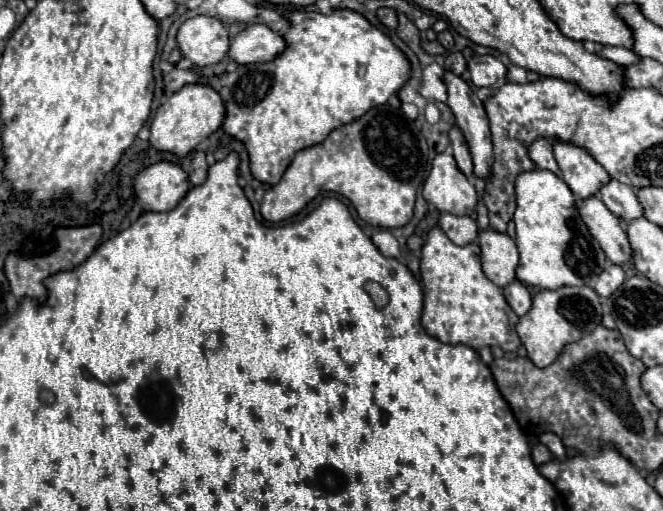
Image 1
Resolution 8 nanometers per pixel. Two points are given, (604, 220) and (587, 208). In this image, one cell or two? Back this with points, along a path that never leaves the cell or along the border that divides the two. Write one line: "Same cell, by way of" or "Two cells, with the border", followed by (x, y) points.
Same cell, by way of (598, 209)

